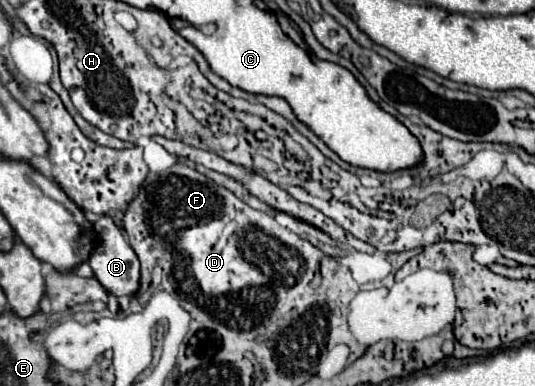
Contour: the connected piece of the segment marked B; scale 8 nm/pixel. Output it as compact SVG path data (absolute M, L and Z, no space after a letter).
M102 216L94 224L94 230L100 236L100 246L90 254L90 260L88 260L94 270L94 278L104 286L104 290L110 296L116 296L116 298L136 296L140 290L140 262L134 250L130 248L130 244L126 242L122 228L118 228L110 216Z

